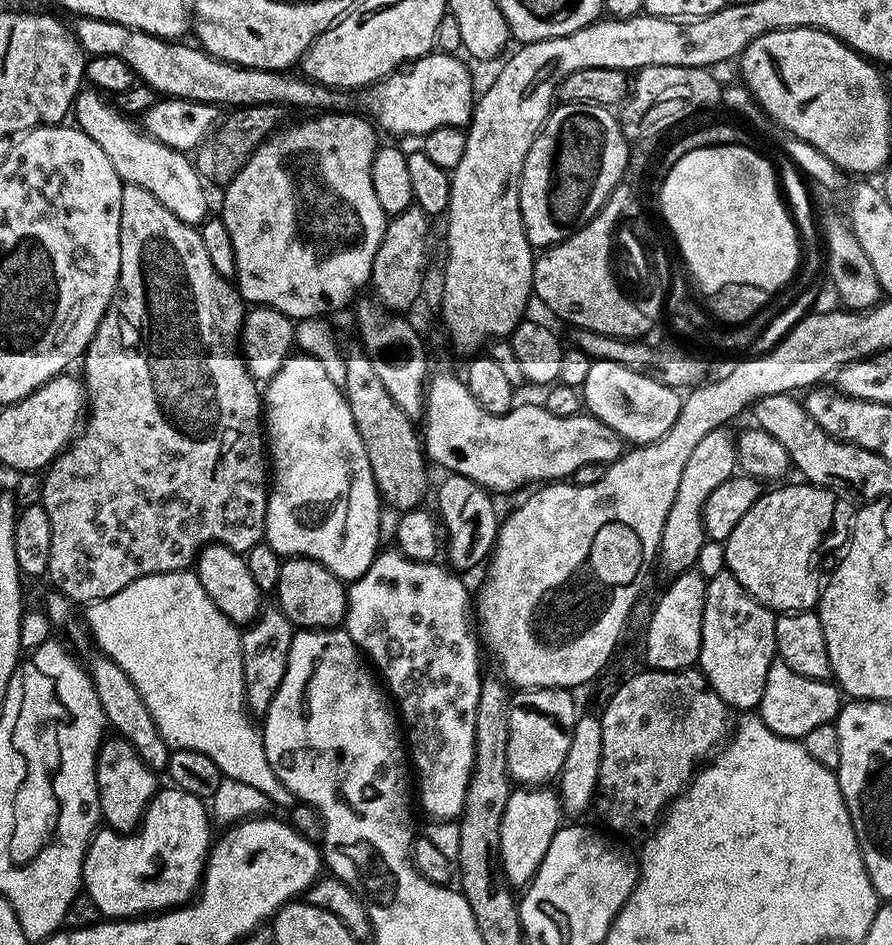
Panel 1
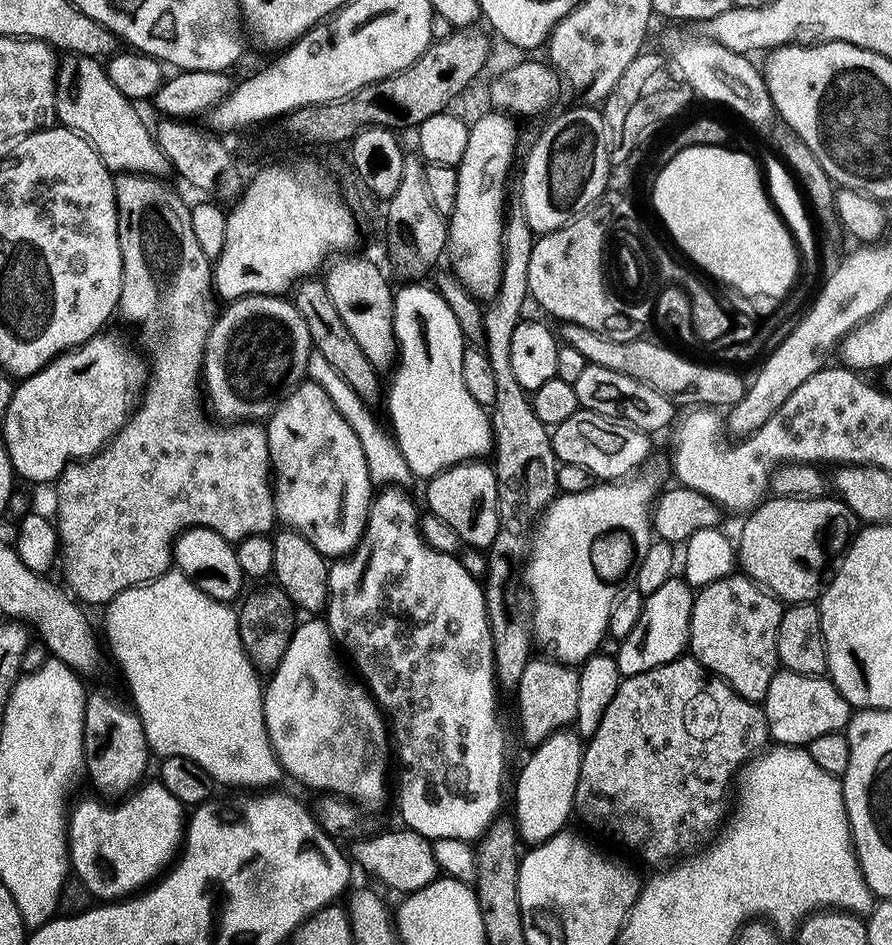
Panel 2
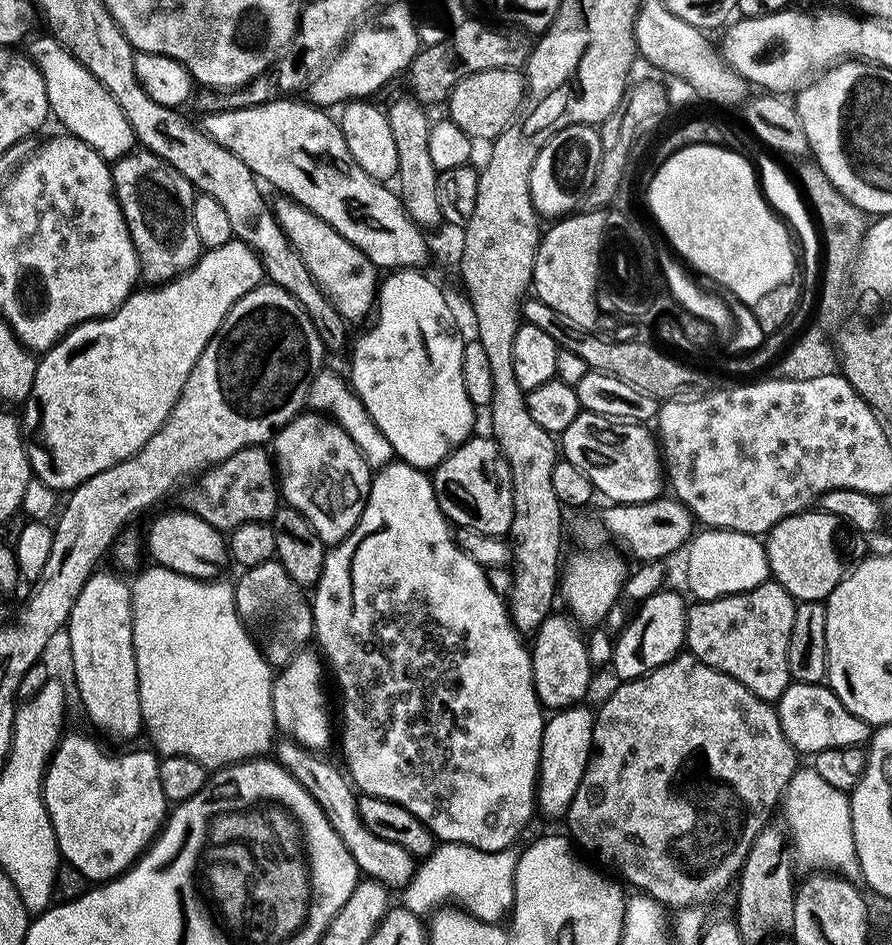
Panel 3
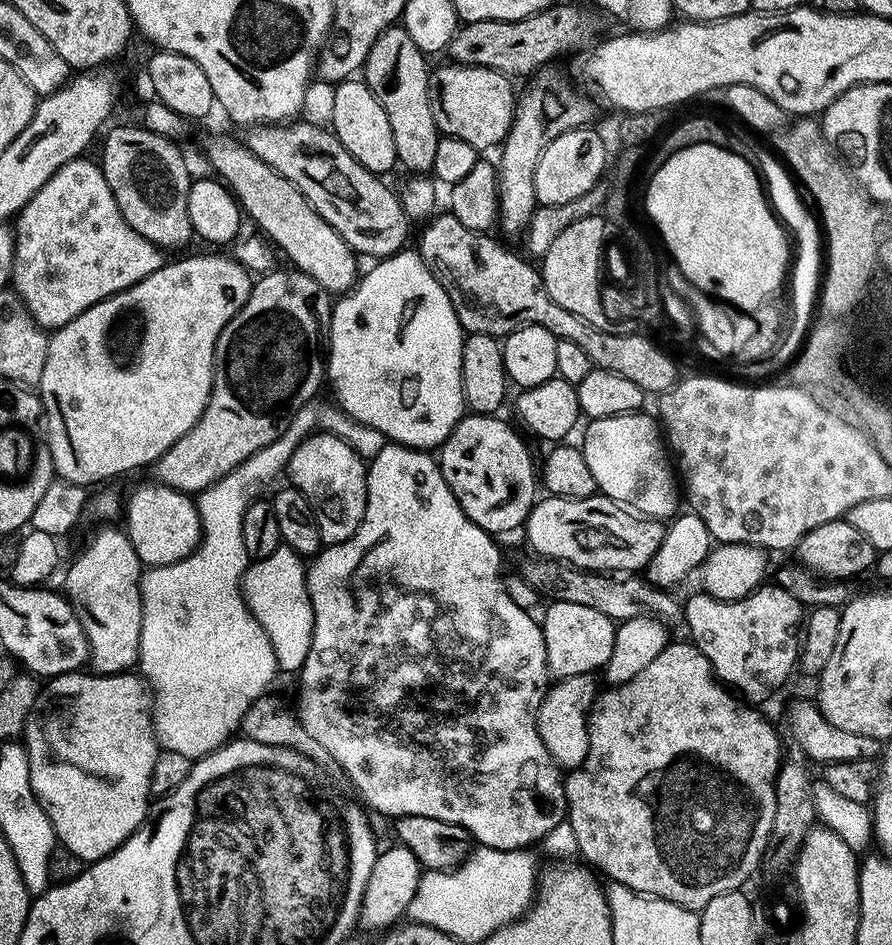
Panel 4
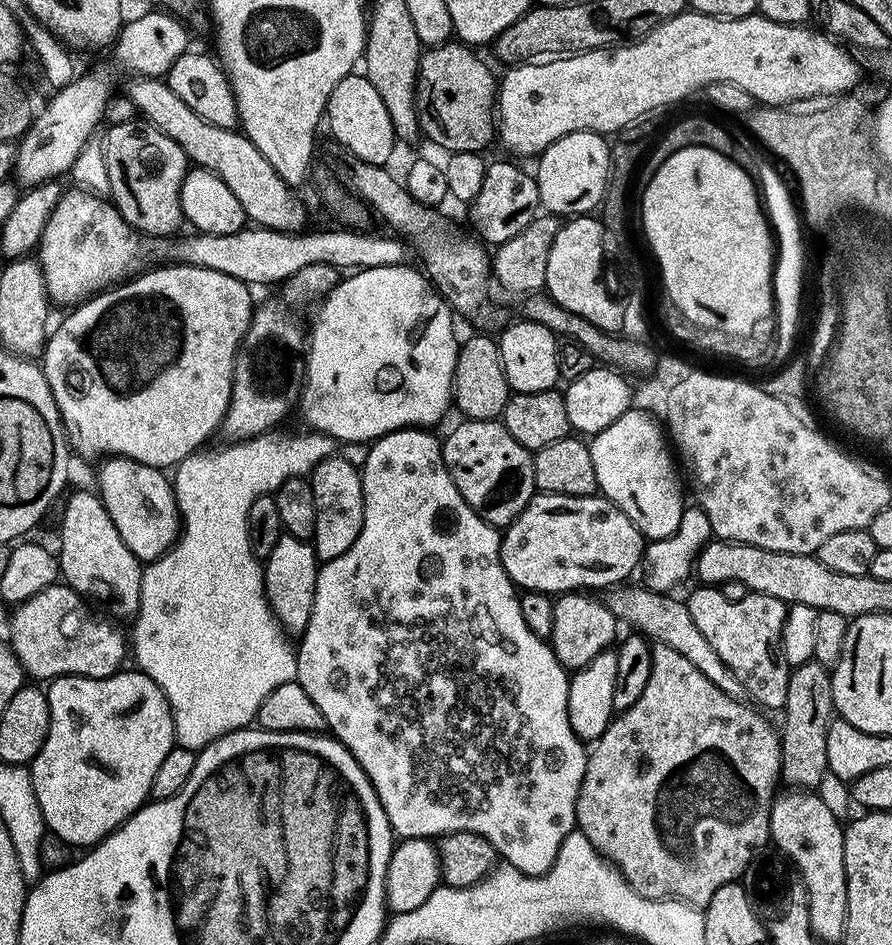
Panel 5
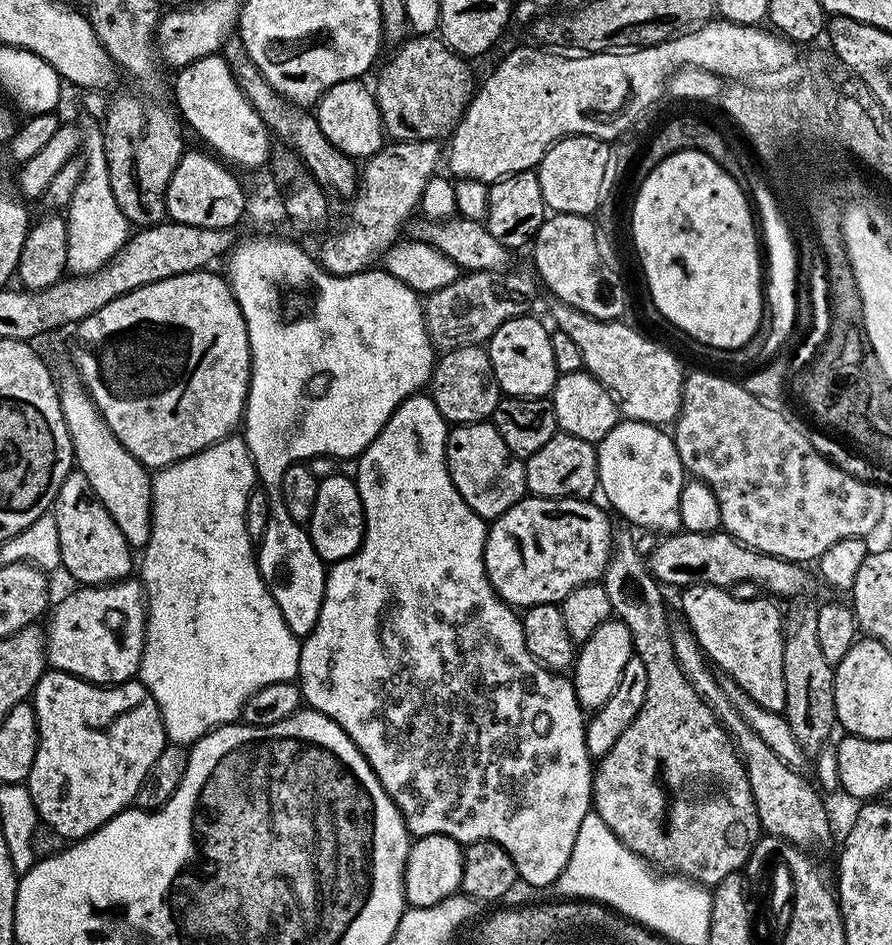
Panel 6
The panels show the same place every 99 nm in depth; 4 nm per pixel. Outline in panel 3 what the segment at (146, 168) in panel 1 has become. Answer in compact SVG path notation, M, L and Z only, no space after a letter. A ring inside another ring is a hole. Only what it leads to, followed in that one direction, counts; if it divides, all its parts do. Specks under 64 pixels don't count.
M51 34L43 35L33 35L27 41L27 44L29 44L26 52L29 57L35 59L42 78L46 82L46 98L51 115L55 119L57 116L68 127L65 129L71 135L78 137L82 142L86 142L102 159L109 162L121 160L122 157L133 151L138 144L126 114L122 114L122 106L118 106L118 102L108 93L106 86L102 86L102 82L98 82L98 78L94 78L94 74L90 74L90 70L86 70L86 66L82 66L82 62L78 62L78 58L74 58L67 48L63 48L55 36Z

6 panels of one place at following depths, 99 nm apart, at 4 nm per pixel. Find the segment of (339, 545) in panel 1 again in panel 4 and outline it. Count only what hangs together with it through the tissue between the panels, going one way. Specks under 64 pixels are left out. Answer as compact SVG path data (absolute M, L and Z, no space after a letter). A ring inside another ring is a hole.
M318 432L300 441L288 459L286 476L292 479L289 480L291 487L304 495L304 504L310 509L310 515L315 520L320 539L325 545L343 544L354 534L354 530L358 530L366 510L368 474L365 461L360 459L360 455L350 445L342 442L342 438L333 436L331 432Z

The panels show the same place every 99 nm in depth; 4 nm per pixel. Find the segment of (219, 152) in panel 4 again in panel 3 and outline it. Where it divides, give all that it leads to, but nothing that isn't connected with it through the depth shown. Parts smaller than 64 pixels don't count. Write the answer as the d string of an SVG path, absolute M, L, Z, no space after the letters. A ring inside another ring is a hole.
M280 198L280 201L274 204L274 215L294 251L300 255L302 262L306 262L306 270L310 270L314 282L328 296L328 301L344 315L345 320L355 322L355 320L365 319L364 321L367 321L373 315L378 299L378 276L376 280L378 269L375 264L370 262L370 258L366 258L366 254L362 254L362 250L358 250L358 246L346 242L346 238L342 238L342 234L338 234L338 230L334 230L334 226L330 226L308 208L297 204L295 200Z

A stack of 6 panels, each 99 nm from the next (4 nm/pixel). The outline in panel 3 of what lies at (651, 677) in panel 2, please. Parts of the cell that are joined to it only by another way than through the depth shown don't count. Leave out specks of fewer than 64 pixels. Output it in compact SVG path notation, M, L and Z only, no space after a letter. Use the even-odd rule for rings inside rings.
M678 654L667 660L652 672L637 676L634 680L617 683L616 689L608 701L595 709L592 722L592 753L586 766L586 774L582 774L582 782L578 782L578 790L570 802L566 813L567 831L574 837L575 843L585 848L592 856L597 856L604 864L613 864L620 871L621 881L629 880L641 893L647 894L661 906L669 906L674 910L699 905L700 900L708 900L716 896L728 883L735 881L740 875L740 868L746 862L750 846L754 838L769 823L772 807L777 807L783 795L783 789L798 767L798 753L794 746L782 734L782 726L778 722L775 707L769 701L760 700L742 686L734 678L706 666L698 657L691 654Z

